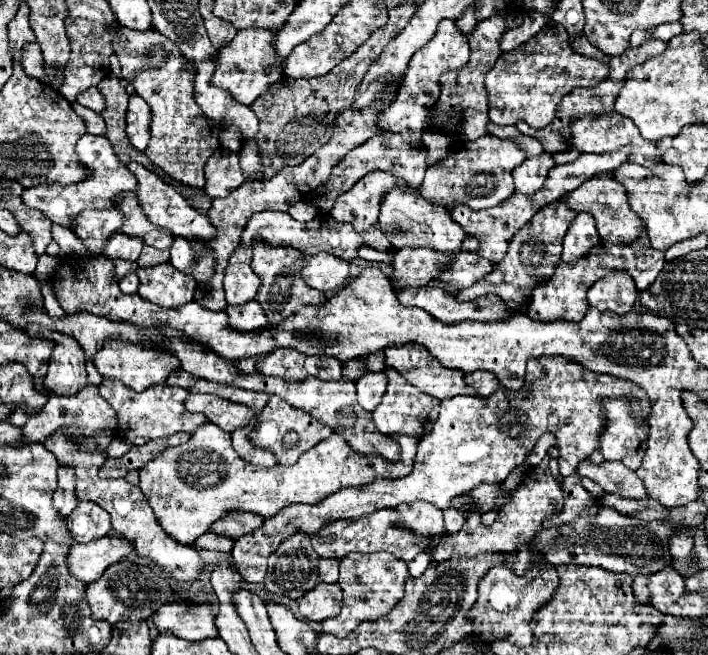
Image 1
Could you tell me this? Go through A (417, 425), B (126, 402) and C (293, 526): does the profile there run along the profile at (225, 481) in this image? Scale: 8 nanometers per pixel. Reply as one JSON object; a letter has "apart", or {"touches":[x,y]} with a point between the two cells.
{"A":{"touches":[404,434]},"B":{"touches":[200,426]},"C":{"touches":[351,486]}}

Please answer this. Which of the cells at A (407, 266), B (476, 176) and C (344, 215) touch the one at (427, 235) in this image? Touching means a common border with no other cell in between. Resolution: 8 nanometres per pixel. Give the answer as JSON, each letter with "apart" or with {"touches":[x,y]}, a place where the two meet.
{"A":{"touches":[426,246]},"B":{"touches":[431,200]},"C":{"touches":[379,214]}}

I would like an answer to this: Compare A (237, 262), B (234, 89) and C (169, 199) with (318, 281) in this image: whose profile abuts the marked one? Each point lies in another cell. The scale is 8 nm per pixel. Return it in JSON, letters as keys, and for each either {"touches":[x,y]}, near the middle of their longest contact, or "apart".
{"A":"apart","B":"apart","C":"apart"}

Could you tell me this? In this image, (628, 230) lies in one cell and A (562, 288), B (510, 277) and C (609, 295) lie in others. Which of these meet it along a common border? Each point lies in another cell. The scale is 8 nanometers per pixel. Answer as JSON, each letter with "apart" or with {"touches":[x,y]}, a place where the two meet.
{"A":{"touches":[622,243]},"B":{"touches":[569,206]},"C":"apart"}

